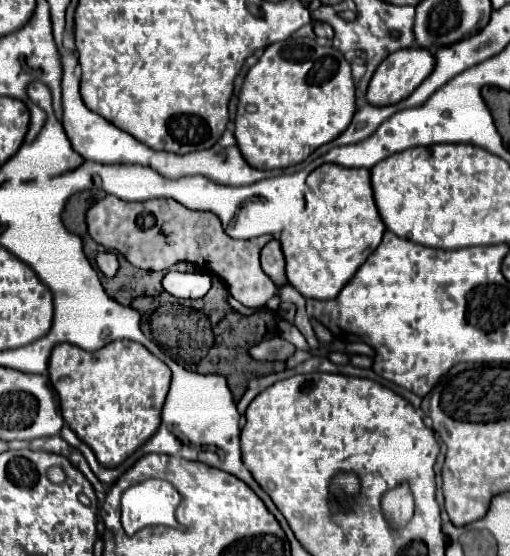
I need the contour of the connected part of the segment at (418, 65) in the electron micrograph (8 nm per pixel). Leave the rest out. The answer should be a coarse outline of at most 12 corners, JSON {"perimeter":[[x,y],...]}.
{"perimeter":[[422,47],[390,53],[368,85],[368,103],[406,99],[432,73]]}

